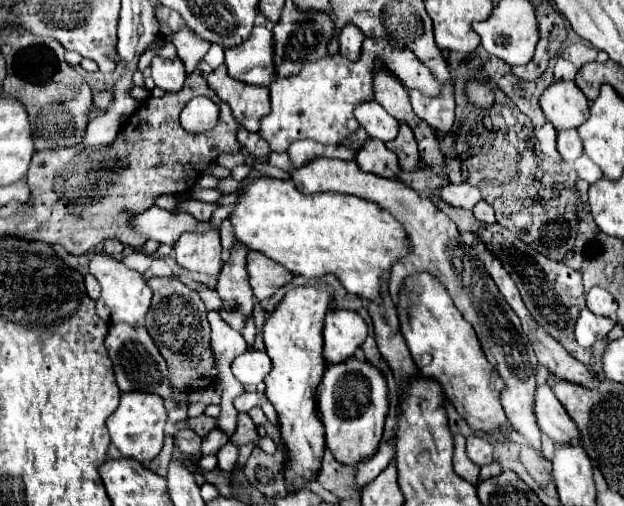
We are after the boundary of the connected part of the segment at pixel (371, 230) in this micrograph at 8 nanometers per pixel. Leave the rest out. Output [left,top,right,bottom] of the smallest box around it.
[230,180,410,302]

